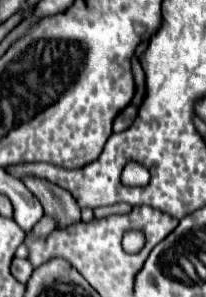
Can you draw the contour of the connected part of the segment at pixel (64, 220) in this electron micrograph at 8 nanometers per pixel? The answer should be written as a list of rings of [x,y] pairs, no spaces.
[[[23,176],[21,182],[39,198],[45,214],[59,222],[57,228],[67,228],[81,220],[79,204],[73,200],[73,196],[69,196],[69,192],[65,192],[65,188],[49,180],[37,180],[37,176]]]

